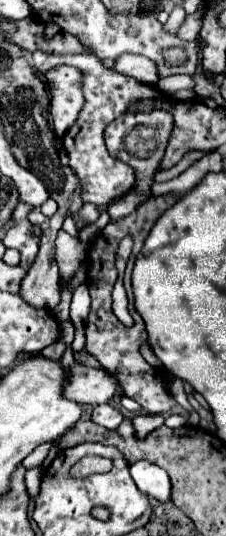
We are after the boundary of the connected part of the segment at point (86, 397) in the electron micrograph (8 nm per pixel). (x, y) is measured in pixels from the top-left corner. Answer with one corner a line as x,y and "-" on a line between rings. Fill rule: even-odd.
69,320
59,322
59,328
61,328
61,338
67,344
61,362
67,368
73,368
73,380
69,380
69,384
65,386
65,396
69,400
77,400
79,404
93,404
93,406
109,402
119,390
119,380
103,368
73,364
73,350
71,350
73,324

